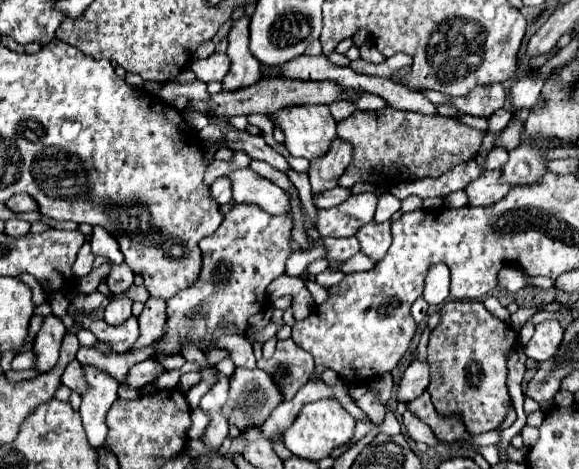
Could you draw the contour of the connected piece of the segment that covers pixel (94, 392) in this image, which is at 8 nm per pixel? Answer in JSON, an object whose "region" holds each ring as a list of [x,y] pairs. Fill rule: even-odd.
{"region":[[[84,365],[82,369],[84,369],[84,379],[88,383],[88,391],[82,393],[82,403],[80,403],[82,423],[92,447],[102,447],[108,433],[106,413],[118,399],[116,393],[120,383],[106,371],[96,369],[92,365]]]}

